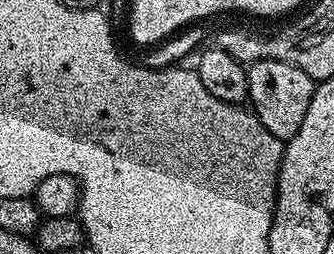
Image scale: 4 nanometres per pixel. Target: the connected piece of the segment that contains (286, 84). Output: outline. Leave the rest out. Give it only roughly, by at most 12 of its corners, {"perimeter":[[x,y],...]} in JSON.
{"perimeter":[[274,59],[248,64],[251,110],[274,139],[299,133],[315,81]]}

